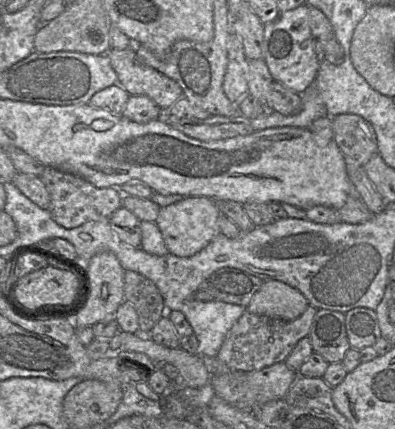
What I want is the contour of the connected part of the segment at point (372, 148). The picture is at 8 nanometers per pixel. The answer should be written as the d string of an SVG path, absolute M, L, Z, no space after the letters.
M338 114L332 117L334 141L344 157L350 157L364 166L378 153L377 139L373 127L356 114Z

